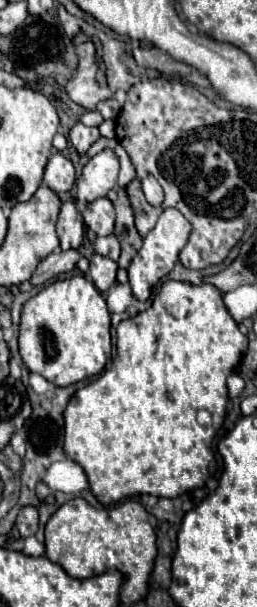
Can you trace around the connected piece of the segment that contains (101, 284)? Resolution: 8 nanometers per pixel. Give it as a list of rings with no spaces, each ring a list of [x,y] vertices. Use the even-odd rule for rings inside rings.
[[[94,254],[90,258],[90,278],[100,292],[106,292],[116,282],[118,264],[106,256]]]

